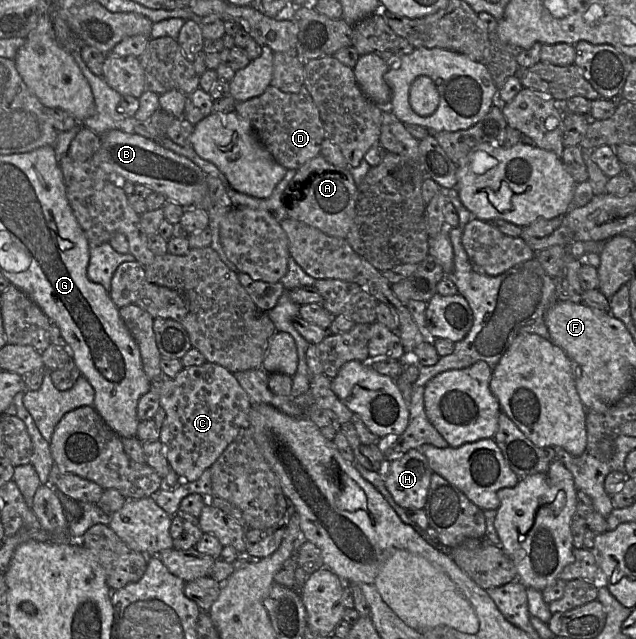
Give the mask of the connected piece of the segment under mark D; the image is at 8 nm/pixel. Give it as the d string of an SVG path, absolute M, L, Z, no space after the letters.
M270 85L262 95L237 102L234 112L250 122L260 143L287 170L297 171L307 161L320 155L326 133L318 108L304 86L296 93L286 93Z

